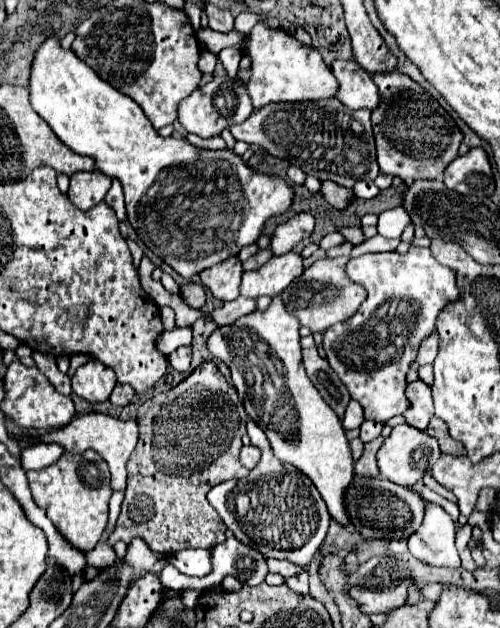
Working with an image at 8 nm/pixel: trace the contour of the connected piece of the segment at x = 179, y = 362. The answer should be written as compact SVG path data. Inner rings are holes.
M179 347L169 355L169 365L175 371L187 371L191 365L191 347Z

